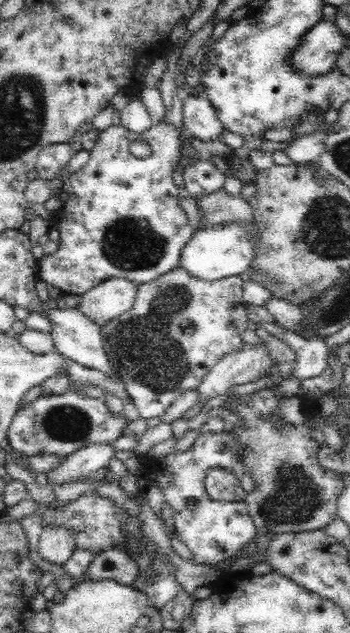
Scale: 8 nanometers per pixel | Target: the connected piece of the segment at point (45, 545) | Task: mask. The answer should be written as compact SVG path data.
M59 526L45 528L40 533L37 549L39 555L49 563L63 566L74 550L71 530Z

